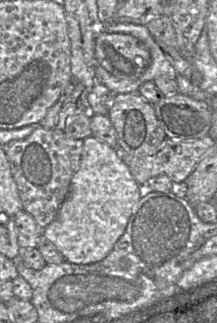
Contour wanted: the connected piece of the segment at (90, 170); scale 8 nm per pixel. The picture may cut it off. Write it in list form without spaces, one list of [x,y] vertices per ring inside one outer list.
[[[90,135],[83,140],[80,165],[74,173],[69,193],[55,219],[42,234],[56,247],[66,261],[75,264],[95,263],[105,258],[123,235],[135,205],[144,191],[115,148]]]

